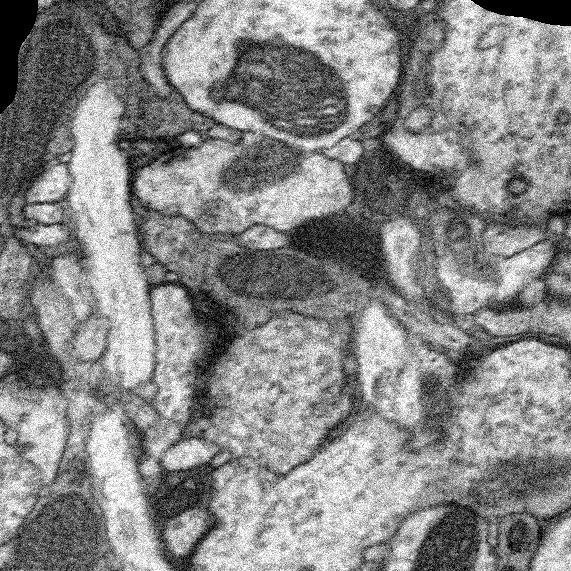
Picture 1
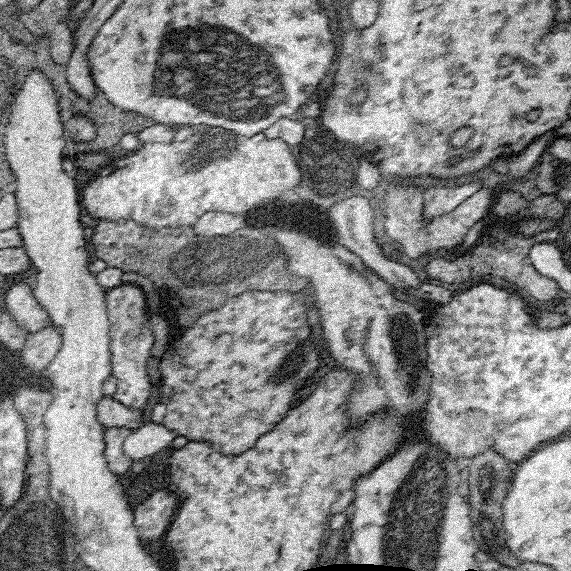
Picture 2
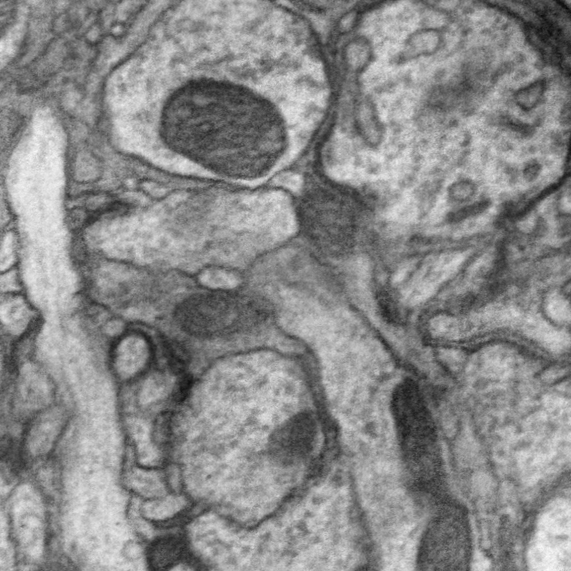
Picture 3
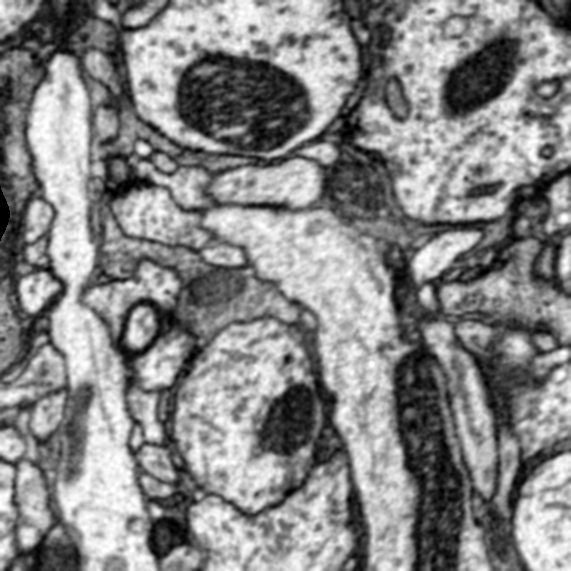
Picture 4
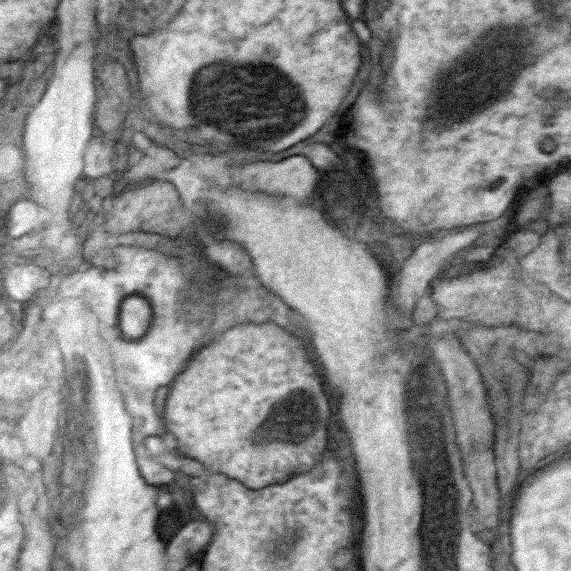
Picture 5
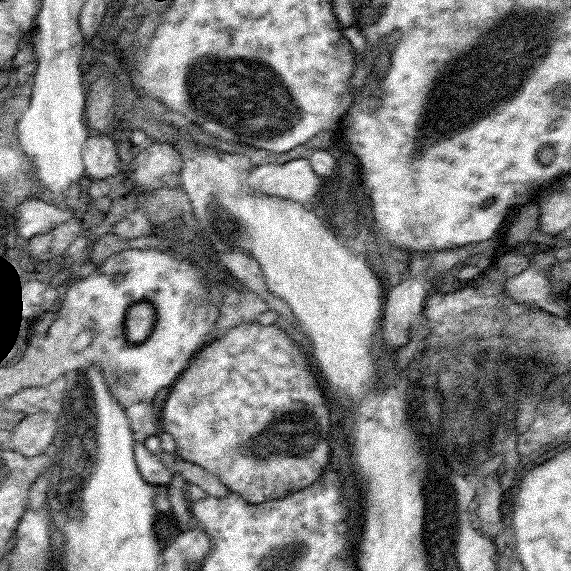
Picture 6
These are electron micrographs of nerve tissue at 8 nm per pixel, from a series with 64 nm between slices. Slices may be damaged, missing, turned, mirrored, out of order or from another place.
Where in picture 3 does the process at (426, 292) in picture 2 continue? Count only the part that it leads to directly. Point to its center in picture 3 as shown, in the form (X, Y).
(454, 359)

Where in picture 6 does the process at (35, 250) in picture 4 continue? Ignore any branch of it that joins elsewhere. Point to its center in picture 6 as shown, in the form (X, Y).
(53, 244)

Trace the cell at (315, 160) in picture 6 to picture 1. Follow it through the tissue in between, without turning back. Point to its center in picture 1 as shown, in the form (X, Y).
(349, 151)

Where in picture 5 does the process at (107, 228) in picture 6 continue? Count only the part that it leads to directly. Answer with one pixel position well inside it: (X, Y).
(157, 161)

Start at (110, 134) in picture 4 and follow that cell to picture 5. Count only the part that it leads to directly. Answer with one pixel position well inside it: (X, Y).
(110, 115)

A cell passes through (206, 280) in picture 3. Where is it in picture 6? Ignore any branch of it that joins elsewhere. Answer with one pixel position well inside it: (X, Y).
(243, 267)

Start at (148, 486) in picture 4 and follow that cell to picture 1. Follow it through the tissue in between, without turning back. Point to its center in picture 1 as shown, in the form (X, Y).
(197, 451)

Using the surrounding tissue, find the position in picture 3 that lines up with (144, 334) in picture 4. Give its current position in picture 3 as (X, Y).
(136, 360)

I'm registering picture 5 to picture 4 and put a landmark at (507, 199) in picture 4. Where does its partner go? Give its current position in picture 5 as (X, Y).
(509, 193)

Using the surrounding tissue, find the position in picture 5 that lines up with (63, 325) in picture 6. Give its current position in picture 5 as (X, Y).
(57, 309)

